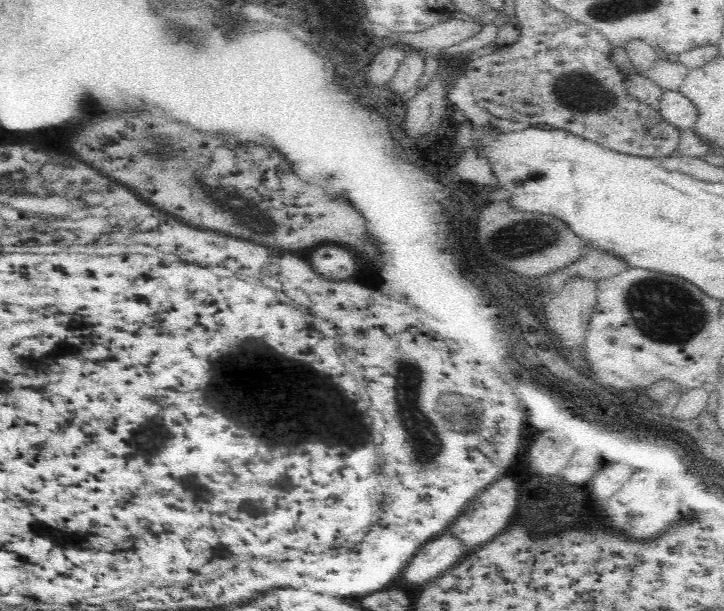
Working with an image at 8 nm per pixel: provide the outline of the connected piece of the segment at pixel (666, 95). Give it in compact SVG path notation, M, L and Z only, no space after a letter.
M665 90L659 100L660 116L678 130L688 130L698 118L698 109L679 90Z

